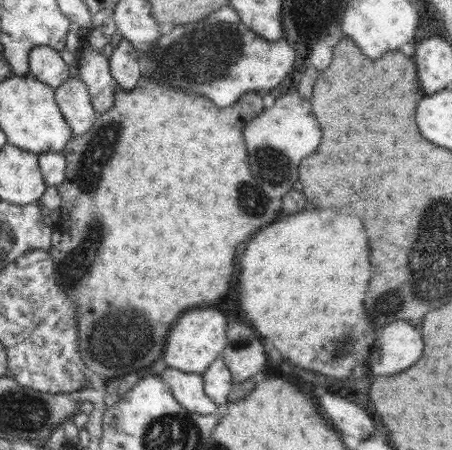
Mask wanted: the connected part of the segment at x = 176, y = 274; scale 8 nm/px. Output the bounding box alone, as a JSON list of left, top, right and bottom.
[49,78,276,380]

